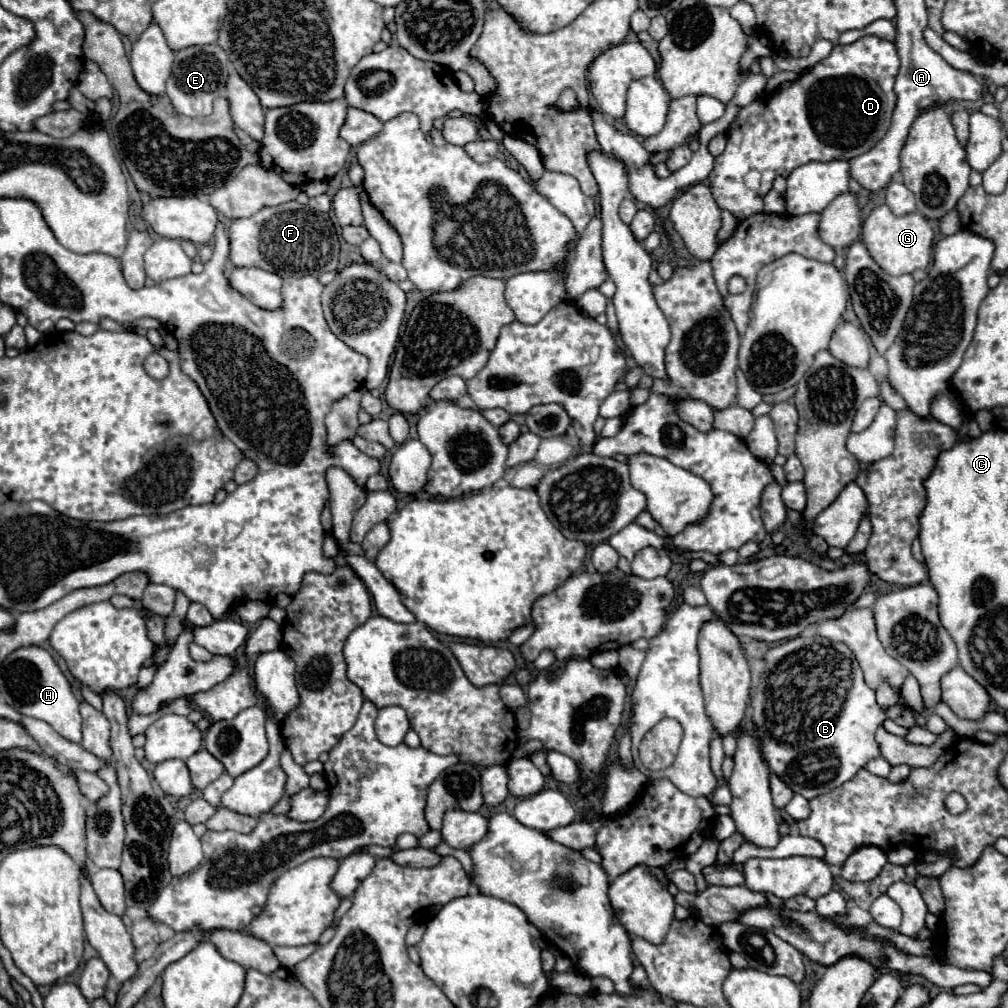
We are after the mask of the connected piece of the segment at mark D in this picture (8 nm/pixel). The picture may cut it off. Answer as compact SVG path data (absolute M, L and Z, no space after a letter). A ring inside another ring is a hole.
M863 36L849 46L835 46L825 60L803 72L781 92L759 96L741 108L727 128L725 152L715 158L709 174L717 206L731 212L737 220L745 220L763 212L763 196L777 176L787 178L797 166L813 160L851 160L869 152L891 124L897 72L899 56L895 44L877 36ZM751 170L763 174L757 192L743 184L743 176Z

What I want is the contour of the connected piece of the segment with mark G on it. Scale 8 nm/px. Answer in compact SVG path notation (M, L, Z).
M881 204L863 222L861 238L863 238L871 258L891 276L911 274L919 268L927 268L929 262L931 262L933 230L929 226L929 220L919 212L911 212L911 214L905 214L905 216L895 216L885 204Z

